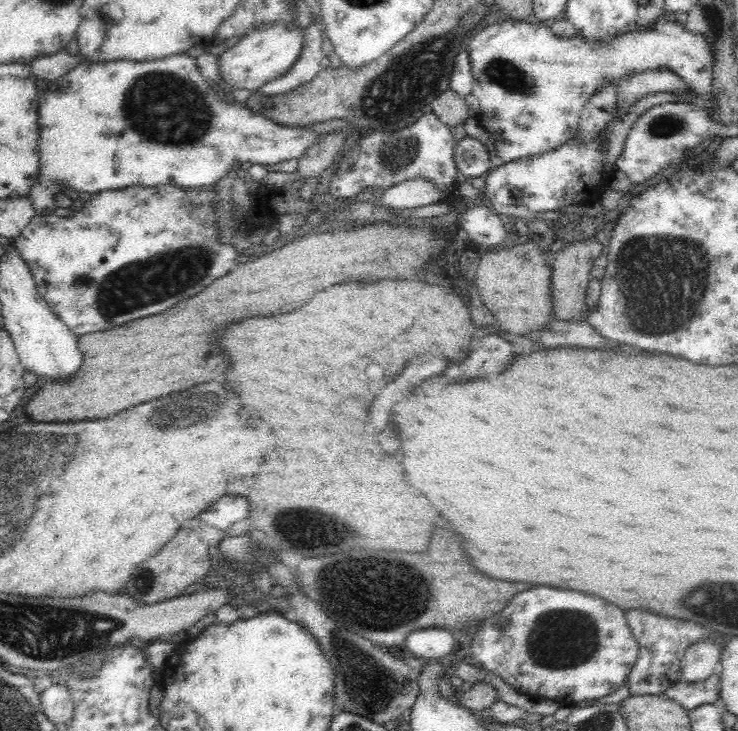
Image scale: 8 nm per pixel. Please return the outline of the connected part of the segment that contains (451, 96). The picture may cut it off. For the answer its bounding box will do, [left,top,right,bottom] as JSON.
[431,88,473,128]

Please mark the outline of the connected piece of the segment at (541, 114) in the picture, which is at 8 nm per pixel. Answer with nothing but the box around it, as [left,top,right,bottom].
[463,16,714,162]

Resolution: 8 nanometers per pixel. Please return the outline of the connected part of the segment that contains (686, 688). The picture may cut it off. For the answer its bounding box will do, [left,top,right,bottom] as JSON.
[665,670,720,711]

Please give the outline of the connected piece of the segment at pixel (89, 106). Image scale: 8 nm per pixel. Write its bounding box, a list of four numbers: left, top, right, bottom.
[28,53,321,216]

